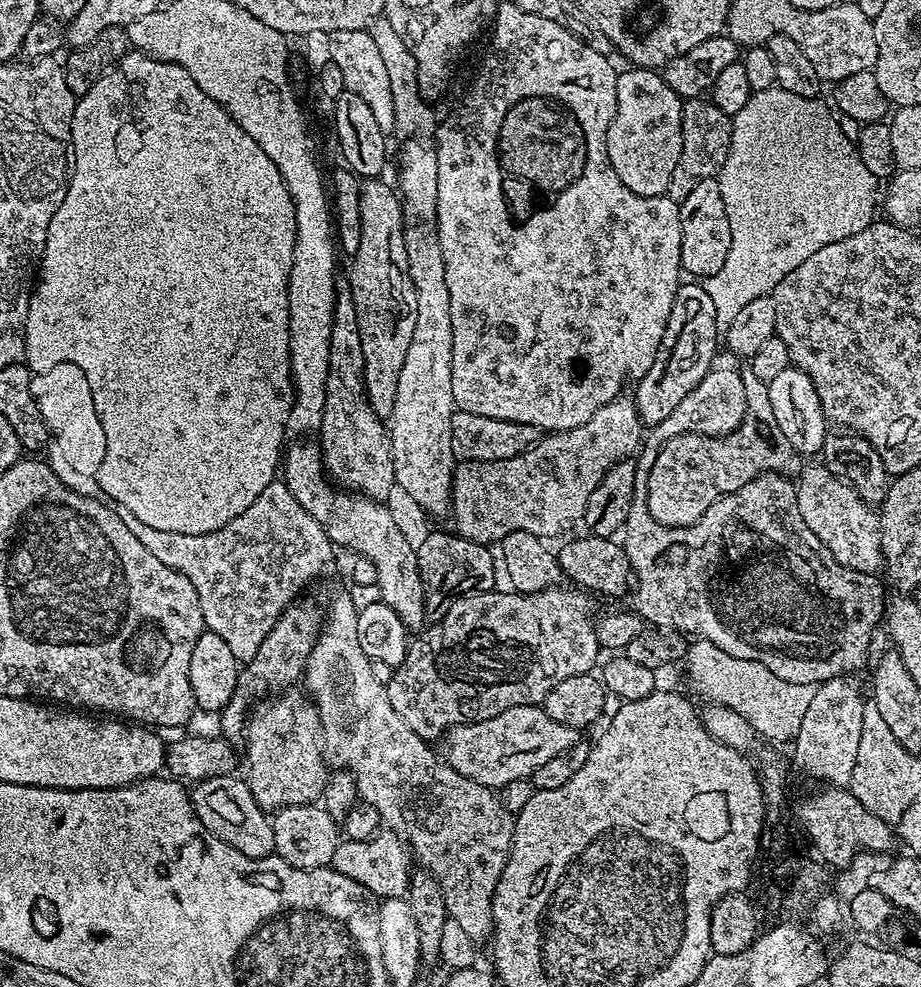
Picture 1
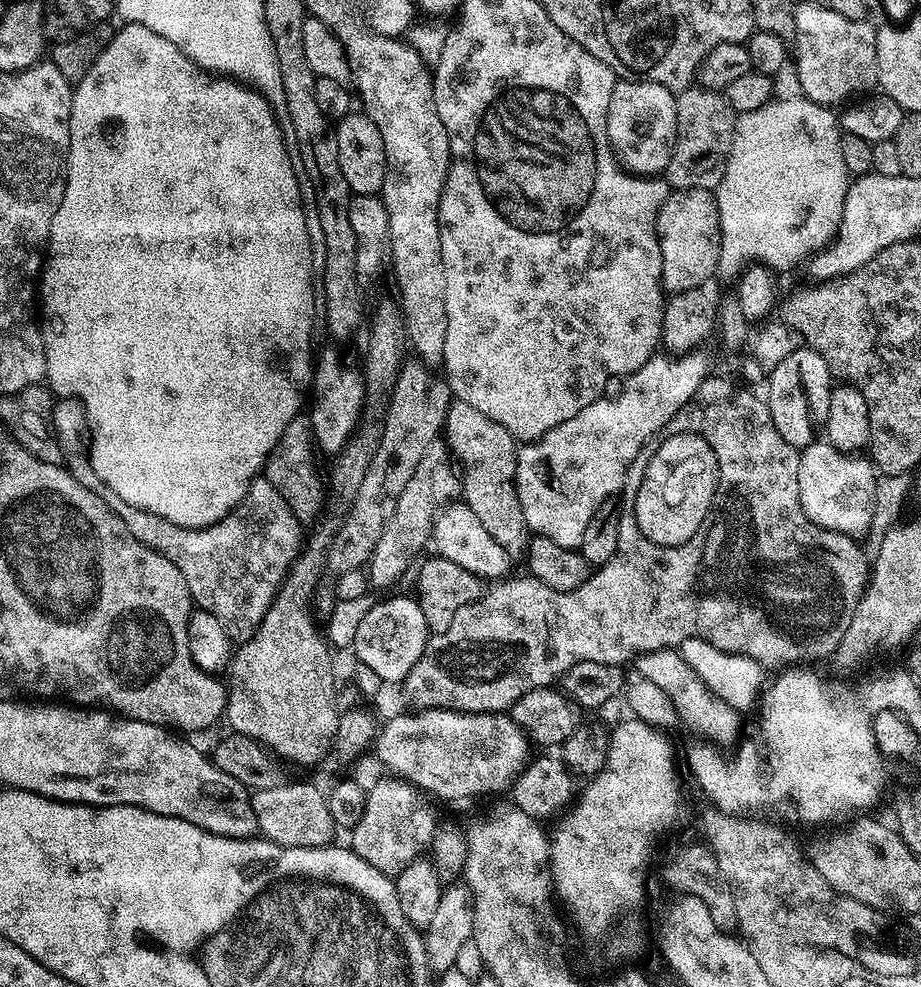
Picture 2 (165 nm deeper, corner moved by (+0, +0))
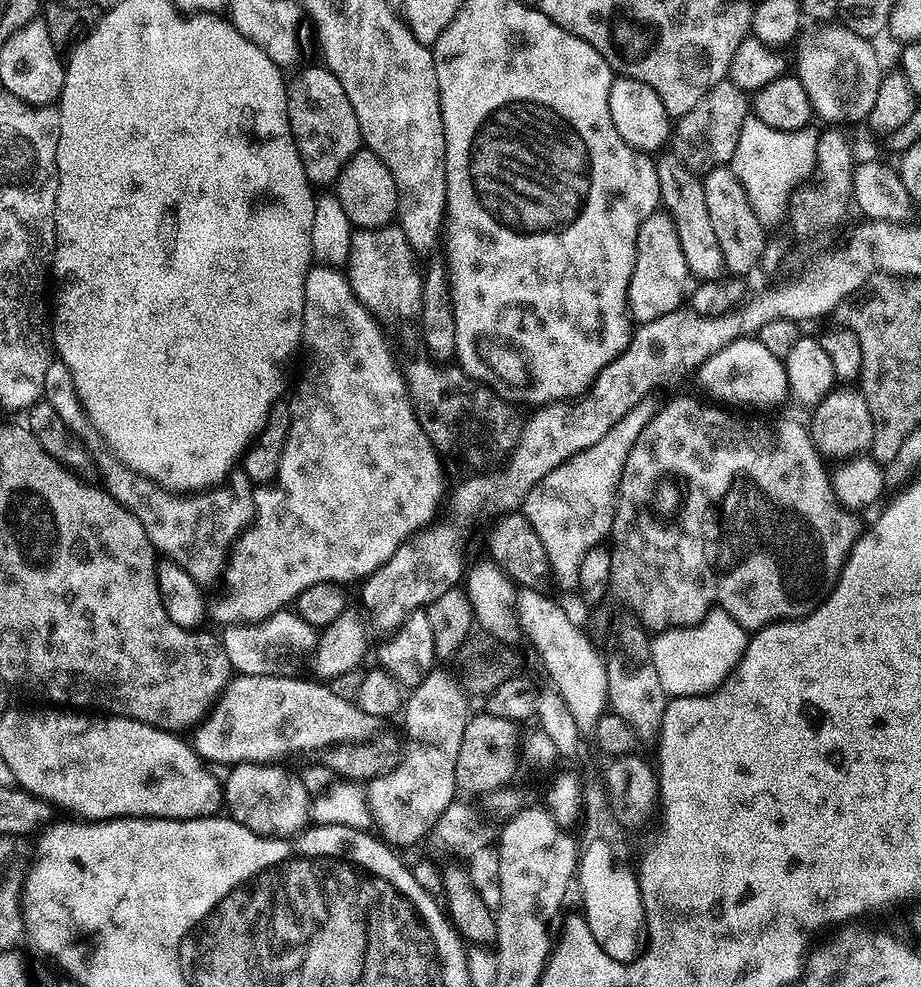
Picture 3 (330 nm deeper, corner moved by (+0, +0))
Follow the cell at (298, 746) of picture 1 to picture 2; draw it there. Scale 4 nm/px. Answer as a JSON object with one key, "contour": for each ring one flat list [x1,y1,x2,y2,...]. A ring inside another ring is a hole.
{"contour":[[326,522,320,524,317,523,312,534,305,539,301,552,295,557,292,563,289,565,288,572,284,577,284,581,280,586,279,591,276,592,275,598,272,600,270,607,267,608,266,614,262,618,262,622,259,623,255,631,251,636,247,637,232,654,229,667,226,672,226,687,228,690,227,706,225,708,225,721,228,720,232,732,238,732,244,736,250,736,259,741,264,747,272,749,278,756,285,758,287,761,294,760,298,764,310,764,323,758,327,752,330,752,330,747,333,745,337,734,337,722,339,720,339,709,336,708,336,692,334,690,334,670,332,668,332,654,327,639,323,636,314,622,312,616,312,608,310,606,316,588,320,582,320,578,325,575,327,569,327,559,329,546,332,544,332,540,335,536,335,525,328,524]]}

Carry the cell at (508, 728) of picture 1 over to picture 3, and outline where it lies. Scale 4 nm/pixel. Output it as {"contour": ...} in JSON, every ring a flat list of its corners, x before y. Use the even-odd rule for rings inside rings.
{"contour":[[292,674,233,675,212,711,195,729,194,747,198,755,206,762,229,766,266,764,281,761,290,752,315,753,329,744,370,740,381,731,381,717,366,714,351,700,338,698,327,683,295,678]]}

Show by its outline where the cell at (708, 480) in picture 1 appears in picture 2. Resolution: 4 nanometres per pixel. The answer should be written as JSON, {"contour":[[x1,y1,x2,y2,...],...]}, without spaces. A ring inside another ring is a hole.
{"contour":[[682,432,667,435,665,439,645,466,632,503,635,506,635,520,643,536,649,538,652,544,674,548,694,536,709,512,716,492,717,458,712,445,699,433]]}

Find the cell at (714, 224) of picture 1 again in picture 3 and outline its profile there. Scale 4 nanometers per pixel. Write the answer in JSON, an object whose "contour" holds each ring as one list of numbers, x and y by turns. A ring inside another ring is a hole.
{"contour":[[657,210,642,222,636,239,636,261,634,274,628,287,628,311,637,325,654,322,662,314,670,314,681,307,686,300,684,283,690,275,686,255,682,252,675,222,667,211]]}

